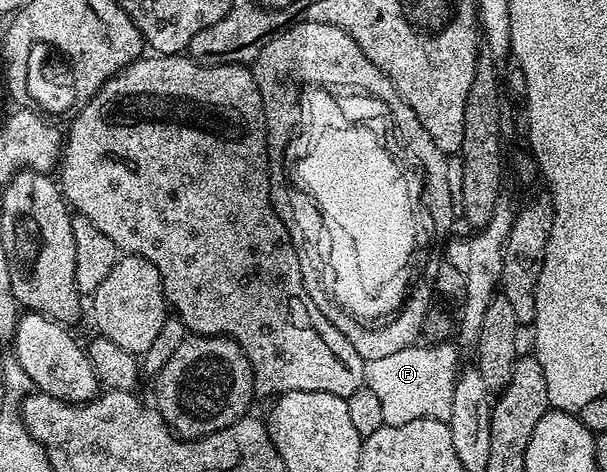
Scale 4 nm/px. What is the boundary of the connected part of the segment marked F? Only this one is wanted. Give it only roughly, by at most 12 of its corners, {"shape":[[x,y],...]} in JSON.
{"shape":[[452,341],[363,364],[383,424],[447,422],[460,373]]}

